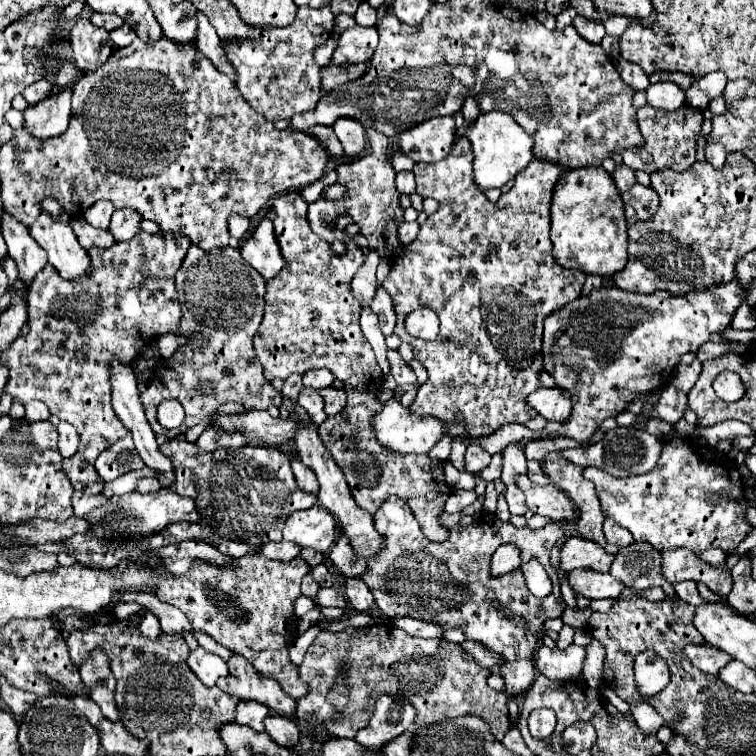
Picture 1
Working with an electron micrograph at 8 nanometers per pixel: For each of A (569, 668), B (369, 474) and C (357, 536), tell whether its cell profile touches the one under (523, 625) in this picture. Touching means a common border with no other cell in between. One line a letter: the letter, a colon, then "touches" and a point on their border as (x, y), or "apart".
A: touches (535, 661)
B: touches (415, 518)
C: touches (380, 536)

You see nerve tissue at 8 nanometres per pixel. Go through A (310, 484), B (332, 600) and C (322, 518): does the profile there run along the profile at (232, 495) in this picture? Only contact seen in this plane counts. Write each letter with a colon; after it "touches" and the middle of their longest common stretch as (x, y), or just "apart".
A: touches (297, 482)
B: apart
C: touches (291, 514)

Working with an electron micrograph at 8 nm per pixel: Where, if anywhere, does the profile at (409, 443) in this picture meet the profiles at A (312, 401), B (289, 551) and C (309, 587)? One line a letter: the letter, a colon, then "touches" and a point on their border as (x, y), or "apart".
A: apart
B: apart
C: apart

